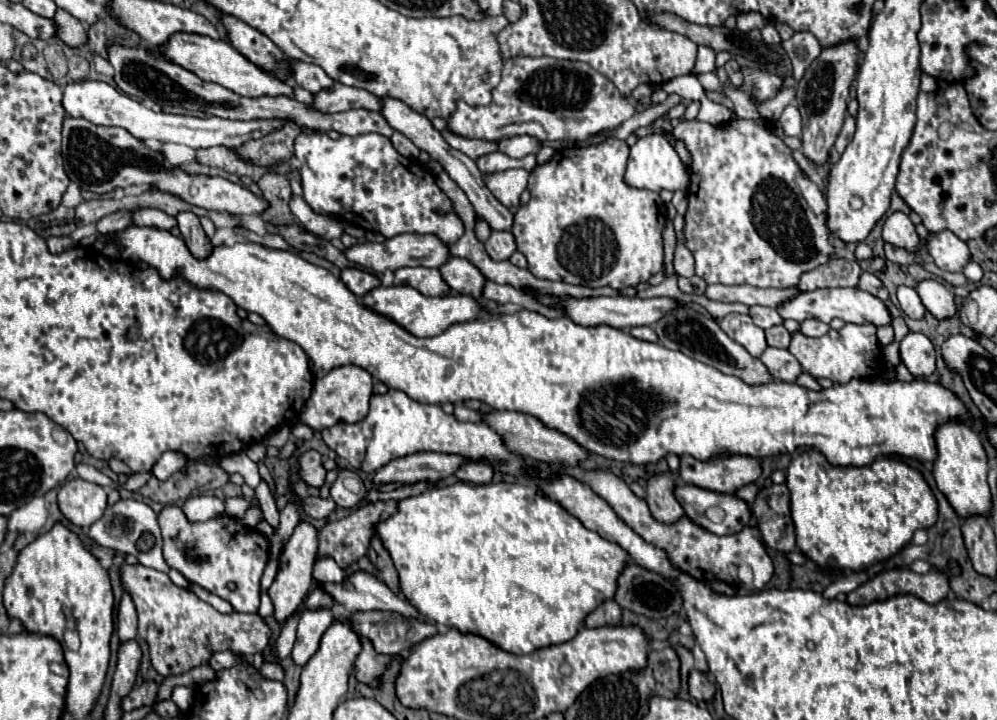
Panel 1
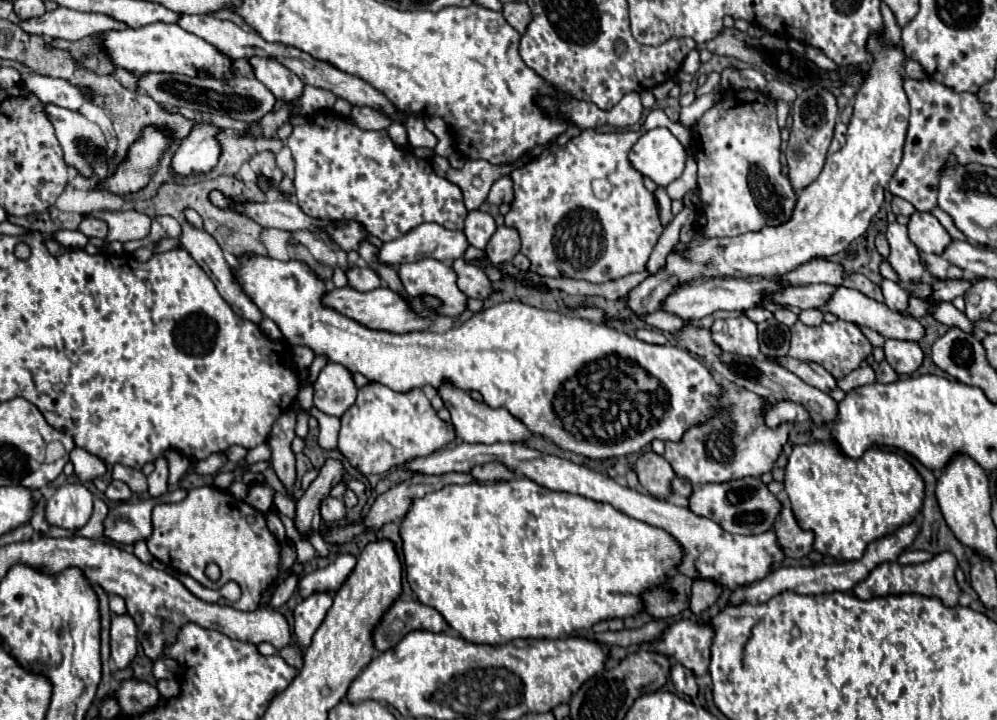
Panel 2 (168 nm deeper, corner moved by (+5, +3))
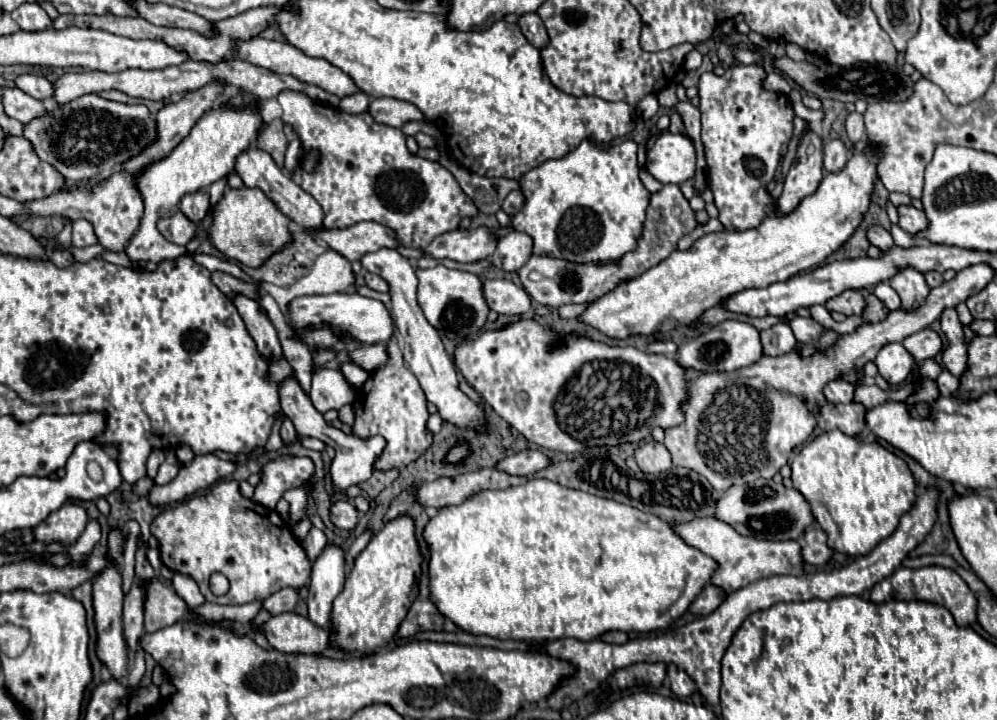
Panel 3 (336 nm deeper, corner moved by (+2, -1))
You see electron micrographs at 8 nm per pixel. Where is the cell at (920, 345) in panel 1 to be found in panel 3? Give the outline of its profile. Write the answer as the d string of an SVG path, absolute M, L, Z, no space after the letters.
M897 342L883 346L873 362L875 362L879 374L891 386L903 384L915 366L915 358L911 358L911 354L905 350L905 346L897 344Z

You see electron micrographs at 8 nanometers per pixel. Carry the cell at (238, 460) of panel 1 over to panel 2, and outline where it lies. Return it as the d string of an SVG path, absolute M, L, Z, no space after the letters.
M254 484L254 486L250 486L250 490L248 490L246 502L248 502L252 508L260 510L262 514L266 514L266 512L270 510L270 506L272 506L272 496L274 496L274 490L272 490L270 486L266 486L266 484Z

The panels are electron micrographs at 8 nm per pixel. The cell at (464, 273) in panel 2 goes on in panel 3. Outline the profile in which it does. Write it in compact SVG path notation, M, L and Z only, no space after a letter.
M485 280L485 300L497 314L519 316L531 308L529 294L511 280Z

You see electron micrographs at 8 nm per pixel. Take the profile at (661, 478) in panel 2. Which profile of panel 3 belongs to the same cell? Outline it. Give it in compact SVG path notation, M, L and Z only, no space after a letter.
M649 440L635 448L635 460L643 472L667 472L671 468L671 454L665 444Z

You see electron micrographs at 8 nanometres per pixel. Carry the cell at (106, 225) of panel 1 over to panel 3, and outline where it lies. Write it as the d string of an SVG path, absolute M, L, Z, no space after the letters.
M77 220L77 222L73 222L71 244L73 244L75 248L85 248L85 246L93 246L93 244L97 244L93 226L91 226L87 220Z

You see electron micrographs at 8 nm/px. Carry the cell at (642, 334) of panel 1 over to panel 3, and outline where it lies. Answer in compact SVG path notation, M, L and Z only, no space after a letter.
M657 340L657 342L651 342L647 346L647 352L649 354L665 354L665 356L673 356L677 352L677 346L671 342L671 340Z

